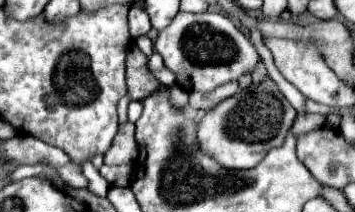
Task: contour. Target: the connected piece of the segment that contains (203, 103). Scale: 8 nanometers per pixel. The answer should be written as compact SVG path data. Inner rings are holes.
M230 81L230 83L224 83L208 93L202 93L202 91L192 91L190 95L190 105L194 109L202 109L202 111L208 111L210 107L216 107L222 99L226 99L228 95L234 95L238 91L238 81Z

